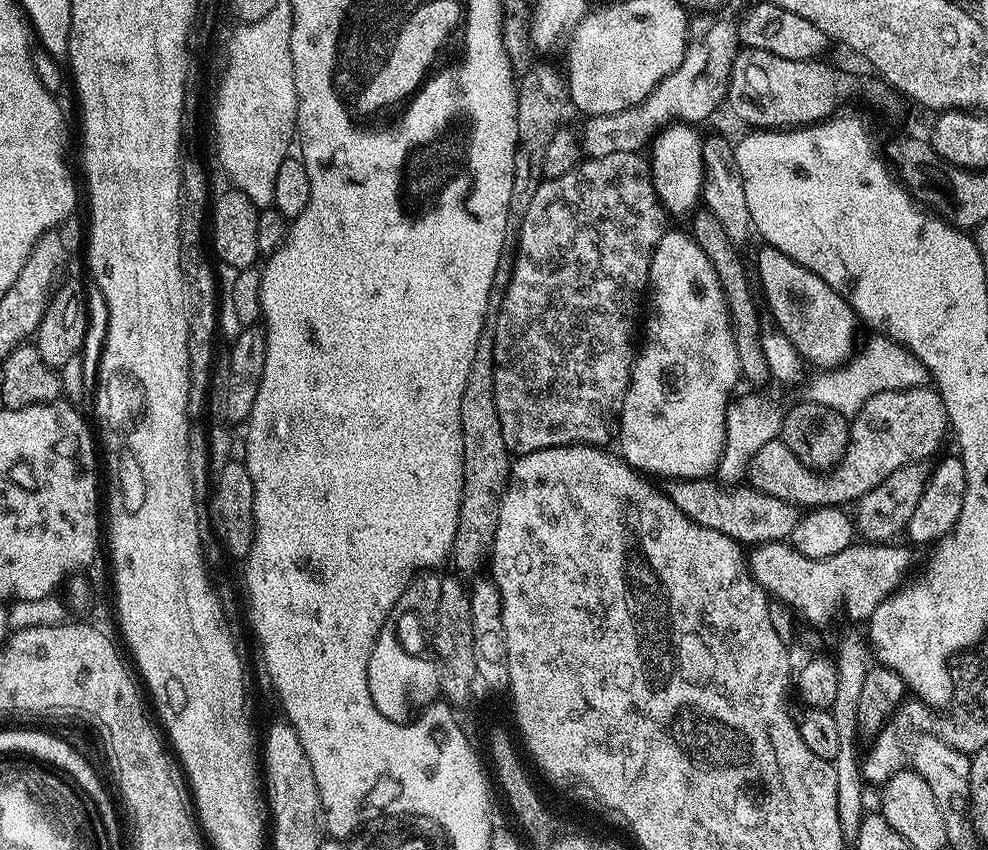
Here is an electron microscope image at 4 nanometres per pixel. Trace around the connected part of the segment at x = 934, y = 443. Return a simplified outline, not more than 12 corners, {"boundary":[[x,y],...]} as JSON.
{"boundary":[[931,387],[882,393],[847,454],[812,471],[777,438],[750,458],[756,491],[800,510],[848,506],[927,461],[949,428]]}

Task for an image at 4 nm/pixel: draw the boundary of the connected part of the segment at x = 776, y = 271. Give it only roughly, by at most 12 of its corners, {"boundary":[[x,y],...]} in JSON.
{"boundary":[[767,246],[760,288],[801,357],[847,363],[858,317],[816,272]]}

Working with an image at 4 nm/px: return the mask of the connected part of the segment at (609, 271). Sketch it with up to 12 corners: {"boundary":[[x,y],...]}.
{"boundary":[[640,152],[541,179],[495,313],[513,457],[608,446],[666,213]]}

